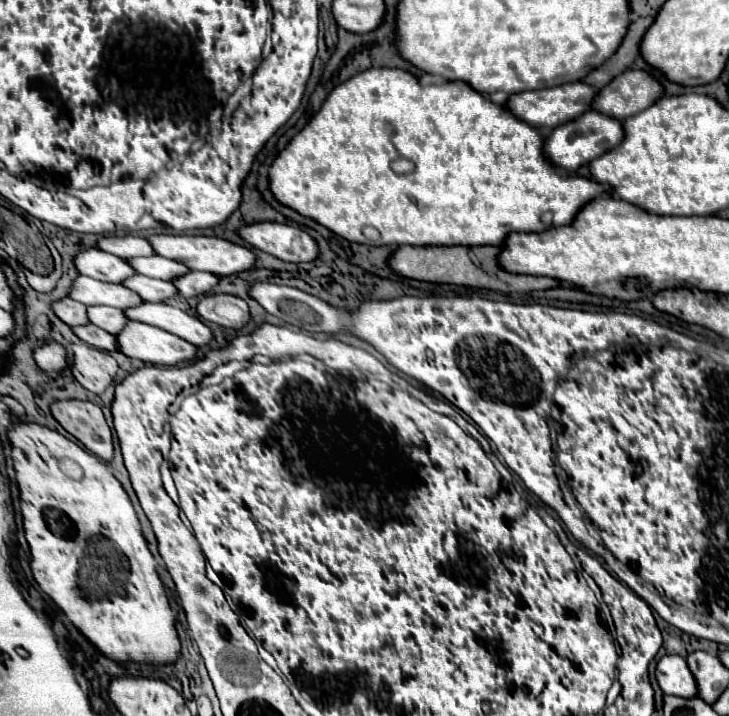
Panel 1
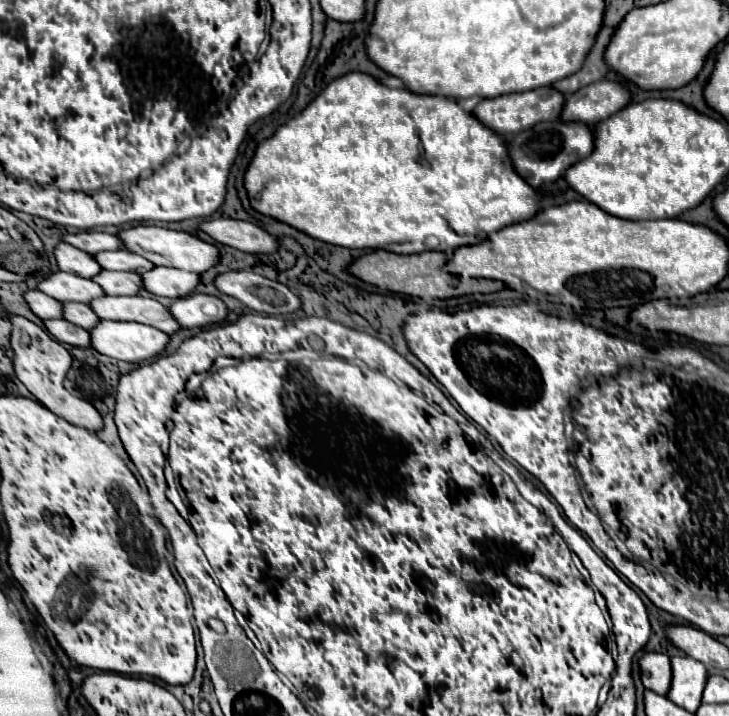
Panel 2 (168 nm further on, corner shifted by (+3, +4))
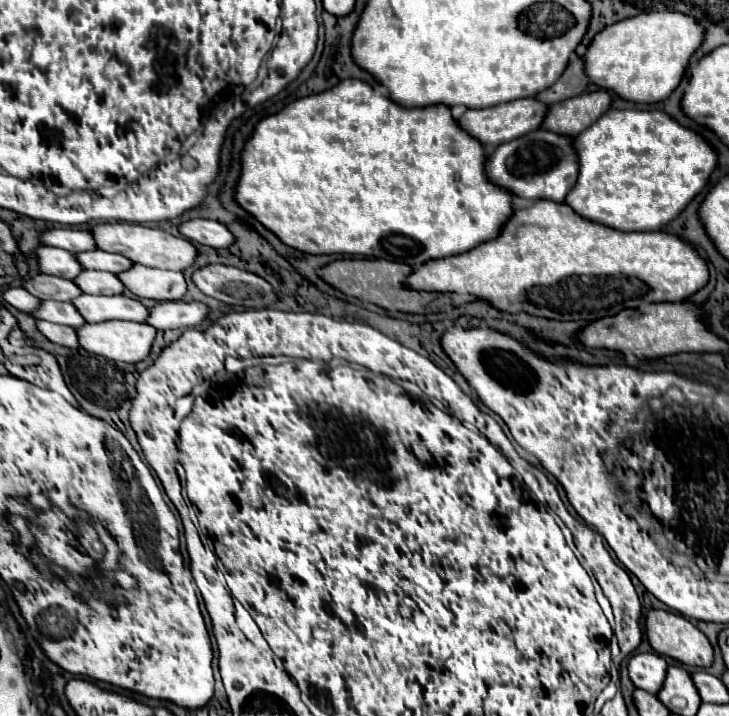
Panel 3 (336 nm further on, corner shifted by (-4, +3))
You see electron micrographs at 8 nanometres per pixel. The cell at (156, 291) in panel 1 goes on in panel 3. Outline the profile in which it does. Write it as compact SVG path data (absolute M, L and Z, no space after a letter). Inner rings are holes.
M84 270L76 280L74 280L84 294L122 294L126 286L120 282L116 274L110 272L96 272L96 270Z

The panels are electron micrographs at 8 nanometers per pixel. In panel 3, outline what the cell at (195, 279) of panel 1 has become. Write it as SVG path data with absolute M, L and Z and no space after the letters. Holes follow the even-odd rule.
M134 266L134 270L126 270L118 274L118 278L138 298L182 300L186 294L186 280L182 272Z

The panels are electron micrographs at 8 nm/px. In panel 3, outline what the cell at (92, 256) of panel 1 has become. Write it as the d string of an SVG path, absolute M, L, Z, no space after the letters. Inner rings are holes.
M38 246L36 254L38 254L40 272L44 272L44 274L54 274L60 278L74 280L84 270L82 264L78 262L78 258L74 254L70 254L68 250L52 248L52 246Z

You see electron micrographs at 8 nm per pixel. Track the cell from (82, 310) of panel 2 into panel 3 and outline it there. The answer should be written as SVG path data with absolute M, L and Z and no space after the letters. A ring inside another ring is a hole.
M44 300L42 306L34 312L36 322L38 320L48 320L48 322L56 322L56 324L66 324L72 328L80 328L86 324L86 320L82 318L82 314L78 312L76 306L72 306L72 302L54 302L54 300Z

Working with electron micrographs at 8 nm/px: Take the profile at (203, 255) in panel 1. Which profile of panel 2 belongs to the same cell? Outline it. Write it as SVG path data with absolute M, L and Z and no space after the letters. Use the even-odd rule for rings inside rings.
M137 225L131 229L119 231L117 237L121 237L123 247L127 251L137 253L137 255L145 257L147 261L151 261L153 265L161 265L161 267L173 267L175 265L175 269L203 273L209 267L213 267L219 259L219 249L215 245L209 245L209 243L201 241L199 237L189 235L185 231L173 231L173 229L155 227L155 225Z

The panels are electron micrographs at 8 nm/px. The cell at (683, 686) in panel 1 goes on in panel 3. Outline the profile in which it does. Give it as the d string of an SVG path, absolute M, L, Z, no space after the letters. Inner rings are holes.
M656 652L636 654L636 656L632 656L632 660L628 664L628 672L630 672L634 686L642 688L650 694L658 694L662 690L664 680L666 680L666 670L668 670L668 664L666 664L664 656L660 656Z

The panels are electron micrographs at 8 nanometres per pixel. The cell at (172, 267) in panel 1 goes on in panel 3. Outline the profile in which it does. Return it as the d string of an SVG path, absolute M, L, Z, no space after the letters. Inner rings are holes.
M90 250L84 254L78 254L78 262L82 262L82 266L86 270L106 270L112 274L120 274L126 272L134 266L134 262L130 262L130 258L122 256L122 254L114 254L114 252L104 252L104 250Z

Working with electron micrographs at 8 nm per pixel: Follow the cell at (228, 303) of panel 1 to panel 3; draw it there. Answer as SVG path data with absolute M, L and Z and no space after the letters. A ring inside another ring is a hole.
M166 300L150 310L150 322L156 330L170 328L194 328L200 326L202 320L210 314L210 308L204 302L182 302L182 300Z

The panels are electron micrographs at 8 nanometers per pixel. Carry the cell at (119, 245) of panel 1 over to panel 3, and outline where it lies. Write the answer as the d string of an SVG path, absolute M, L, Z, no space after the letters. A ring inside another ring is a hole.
M58 228L58 230L48 230L40 236L42 244L46 246L60 246L70 250L72 254L80 254L86 250L96 250L96 242L92 232L88 230L68 230L68 228Z

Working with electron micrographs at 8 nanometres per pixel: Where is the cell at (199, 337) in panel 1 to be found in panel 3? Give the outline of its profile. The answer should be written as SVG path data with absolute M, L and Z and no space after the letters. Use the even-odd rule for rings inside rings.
M82 294L72 302L78 306L86 322L106 322L106 320L134 320L146 322L150 310L136 298L128 296L90 296Z

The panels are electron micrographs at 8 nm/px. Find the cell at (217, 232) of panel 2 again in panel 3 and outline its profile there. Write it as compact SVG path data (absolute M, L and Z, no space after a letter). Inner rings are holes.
M194 218L184 224L180 224L180 232L184 238L206 244L212 248L228 248L236 242L234 234L220 222L216 220L204 220L204 218Z

